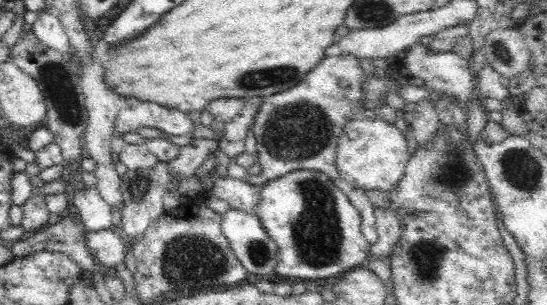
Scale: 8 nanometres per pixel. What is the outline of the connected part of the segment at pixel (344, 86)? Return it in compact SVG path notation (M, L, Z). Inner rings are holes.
M342 53L339 56L325 57L312 71L309 71L304 79L294 87L280 93L267 96L259 112L256 114L255 121L252 125L252 133L257 141L259 151L258 163L262 167L261 175L251 175L247 173L243 177L246 182L261 188L268 179L278 179L290 171L306 169L313 171L322 171L335 183L352 202L352 205L360 212L361 215L361 232L366 241L373 246L379 238L375 223L373 205L366 196L363 189L347 185L342 182L338 168L336 168L336 150L337 141L342 135L342 127L349 120L354 118L358 113L358 103L365 99L362 92L362 81L364 81L364 71L358 66L357 57L351 53Z

